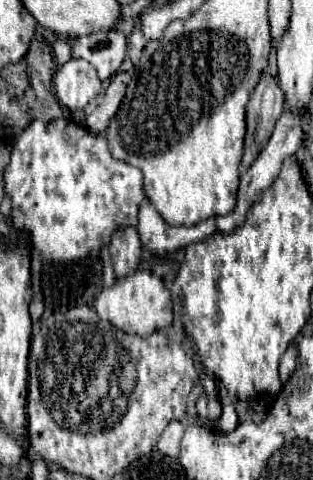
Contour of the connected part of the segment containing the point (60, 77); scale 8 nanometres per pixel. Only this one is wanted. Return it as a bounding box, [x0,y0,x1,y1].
[53,60,101,112]

